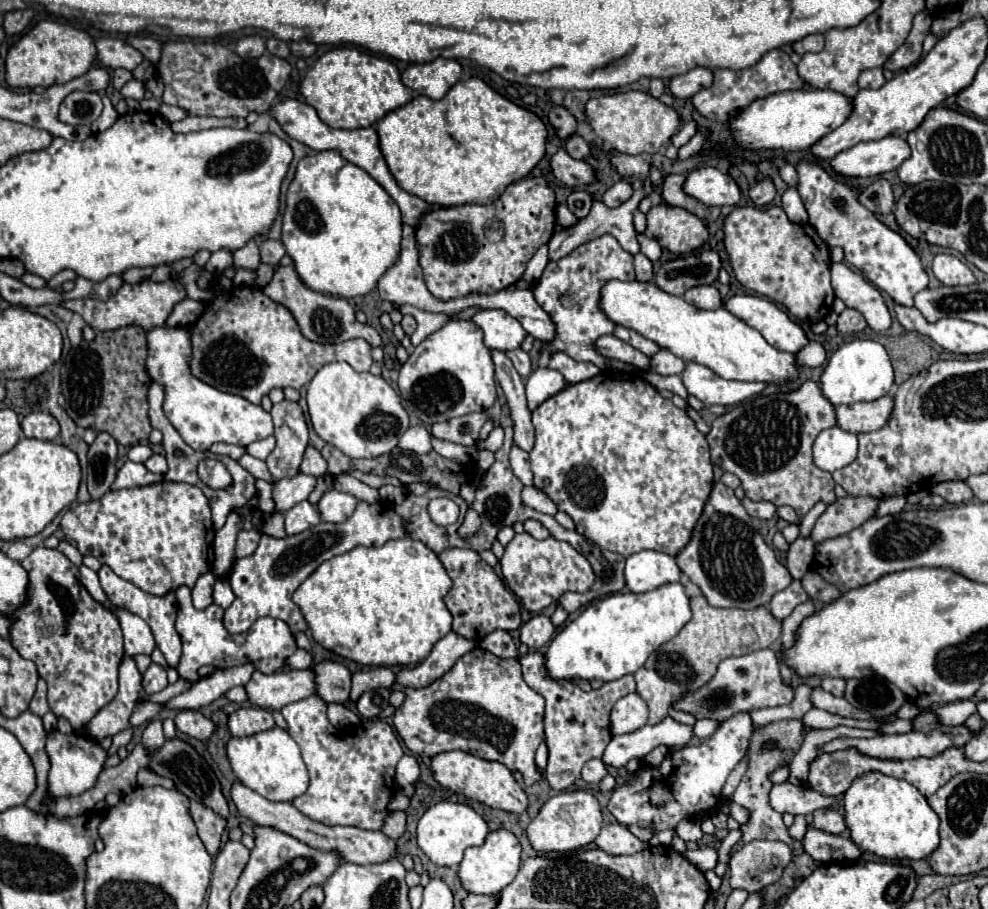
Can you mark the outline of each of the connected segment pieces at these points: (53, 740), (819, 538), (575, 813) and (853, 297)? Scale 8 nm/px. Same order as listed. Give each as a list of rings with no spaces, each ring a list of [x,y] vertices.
[[[58,730],[48,734],[46,752],[52,764],[52,768],[48,770],[48,796],[44,798],[46,804],[52,804],[60,796],[78,796],[80,792],[86,792],[88,788],[92,788],[108,758],[106,750],[102,750],[102,746],[90,736],[82,736],[76,732],[60,734]]]
[[[844,496],[836,498],[824,514],[816,520],[816,526],[812,530],[814,542],[824,542],[828,538],[842,536],[860,524],[864,524],[868,518],[874,516],[880,500],[872,496]]]
[[[566,790],[552,796],[538,816],[528,824],[528,840],[542,852],[570,852],[596,840],[602,828],[602,812],[598,800],[586,790]]]
[[[844,262],[830,264],[834,294],[848,306],[858,310],[868,326],[876,332],[890,328],[890,312],[880,296],[880,292],[858,272],[850,270]]]

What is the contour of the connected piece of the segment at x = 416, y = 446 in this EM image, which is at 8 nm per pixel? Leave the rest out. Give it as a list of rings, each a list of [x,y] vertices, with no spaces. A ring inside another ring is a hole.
[[[424,426],[408,428],[408,430],[404,432],[404,436],[400,438],[398,446],[400,446],[402,450],[410,450],[410,452],[416,452],[416,454],[430,452],[430,450],[432,450],[430,432],[426,432],[426,428],[424,428]]]

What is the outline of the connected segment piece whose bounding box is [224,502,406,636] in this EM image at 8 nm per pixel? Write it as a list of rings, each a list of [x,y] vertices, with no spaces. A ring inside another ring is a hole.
[[[358,502],[354,514],[340,524],[320,522],[302,534],[286,536],[286,538],[274,538],[268,534],[262,534],[262,540],[252,556],[238,558],[232,566],[232,572],[228,576],[228,582],[234,592],[234,602],[224,612],[224,628],[230,634],[242,634],[248,632],[248,628],[260,618],[260,616],[272,616],[284,620],[292,634],[306,632],[308,624],[304,616],[300,614],[300,608],[292,602],[294,590],[326,560],[350,552],[356,546],[382,546],[388,540],[404,538],[404,522],[394,512],[394,508],[386,502]]]

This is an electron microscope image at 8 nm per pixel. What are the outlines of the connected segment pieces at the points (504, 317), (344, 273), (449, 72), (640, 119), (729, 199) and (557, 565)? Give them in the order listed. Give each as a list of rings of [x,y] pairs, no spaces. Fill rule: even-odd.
[[[478,310],[472,320],[484,330],[484,344],[490,350],[516,350],[528,336],[522,324],[504,310]]]
[[[324,150],[304,156],[286,190],[286,210],[282,216],[282,244],[294,260],[300,280],[324,294],[354,298],[368,294],[380,276],[396,262],[400,254],[402,218],[396,202],[388,192],[362,168],[344,160],[336,150]]]
[[[436,58],[426,64],[410,64],[402,72],[402,80],[414,92],[440,100],[460,80],[460,74],[462,66],[456,60]]]
[[[630,90],[624,94],[590,98],[584,106],[584,114],[594,134],[622,154],[656,154],[678,132],[680,116],[674,108],[668,108],[658,98],[646,92]]]
[[[702,166],[688,172],[682,188],[688,196],[706,206],[734,206],[740,200],[736,182],[712,166]]]
[[[522,532],[506,544],[504,556],[500,558],[502,576],[520,604],[528,610],[538,614],[540,610],[554,604],[564,592],[586,592],[594,584],[596,576],[588,560],[576,552],[570,544],[558,542],[554,538],[536,540],[530,534]]]

